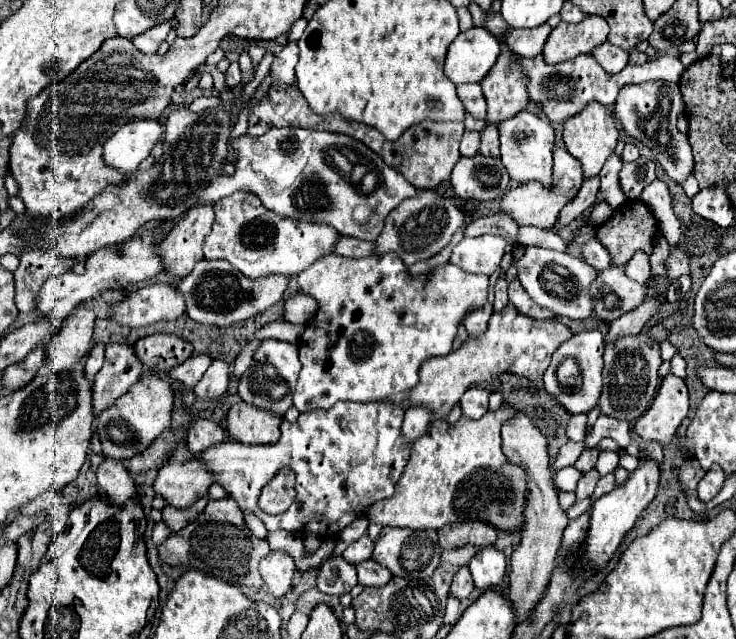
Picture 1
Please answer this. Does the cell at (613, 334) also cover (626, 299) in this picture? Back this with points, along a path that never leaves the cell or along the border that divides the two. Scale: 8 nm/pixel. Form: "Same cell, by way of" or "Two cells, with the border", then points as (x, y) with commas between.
Two cells, with the border (608, 324), (624, 315), (624, 313), (629, 313), (642, 306), (642, 303), (645, 303), (645, 300), (650, 297)

